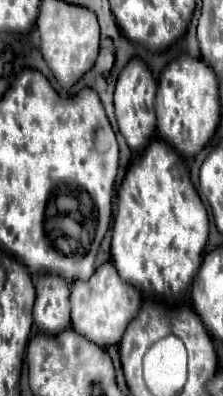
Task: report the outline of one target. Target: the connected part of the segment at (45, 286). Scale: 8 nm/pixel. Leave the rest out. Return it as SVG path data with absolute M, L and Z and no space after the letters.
M40 275L36 279L36 303L34 325L48 335L58 335L70 327L68 311L70 283L58 275Z

